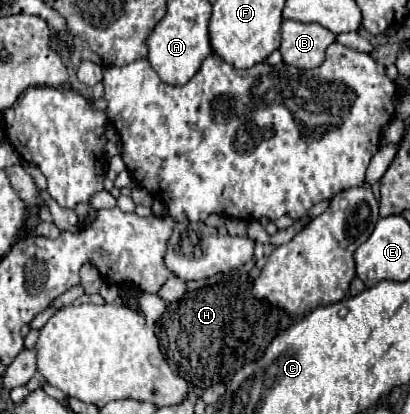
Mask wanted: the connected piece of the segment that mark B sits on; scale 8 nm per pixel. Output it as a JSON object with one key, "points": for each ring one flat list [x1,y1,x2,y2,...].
{"points":[[282,21,280,27,280,53,284,63,314,69,324,61,326,47,334,43,334,33,316,25,316,23,298,23,298,21]]}

